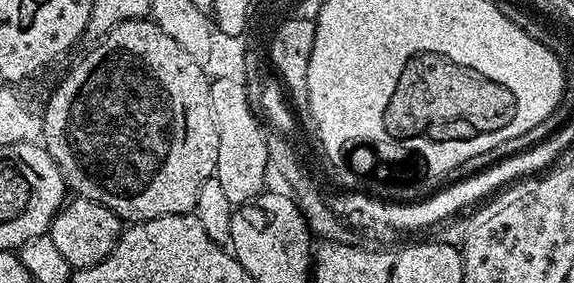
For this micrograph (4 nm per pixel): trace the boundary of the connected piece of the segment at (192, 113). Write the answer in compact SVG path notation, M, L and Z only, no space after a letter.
M131 18L108 29L107 34L99 39L93 50L88 50L68 70L68 75L60 82L60 87L48 98L42 111L42 145L48 155L58 164L64 177L64 185L73 195L110 208L121 220L129 223L145 222L158 216L191 214L196 209L198 188L213 177L218 164L218 128L214 124L214 112L210 104L210 78L204 75L201 63L190 52L185 52L171 36L166 36L158 24L148 18Z

